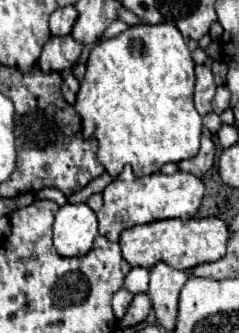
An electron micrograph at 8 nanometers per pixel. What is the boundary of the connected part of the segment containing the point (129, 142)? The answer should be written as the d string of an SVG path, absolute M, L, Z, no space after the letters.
M157 23L157 25L133 25L127 31L119 33L113 39L101 39L89 53L89 61L87 61L87 73L85 79L81 81L79 93L77 93L77 103L75 103L75 111L81 115L83 119L83 135L85 137L95 137L99 147L97 147L97 159L101 161L101 165L105 167L105 171L115 179L125 165L133 167L133 173L137 177L141 175L151 175L157 173L165 163L179 163L183 159L191 159L193 155L197 155L199 151L199 139L201 139L201 115L195 111L193 107L193 87L195 87L195 63L191 59L191 51L183 39L183 35L179 33L179 29L171 23Z

